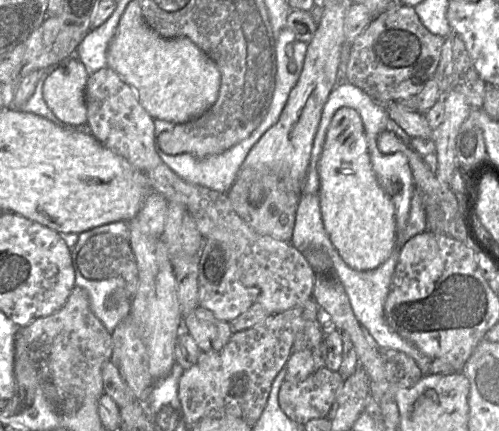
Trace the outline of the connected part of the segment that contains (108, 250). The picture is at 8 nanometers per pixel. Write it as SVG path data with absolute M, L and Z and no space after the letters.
M121 221L119 225L112 222L80 233L76 244L72 249L71 260L75 272L75 285L85 282L84 278L89 280L103 280L110 277L121 277L124 279L126 284L125 290L127 292L127 298L131 299L137 289L138 270L136 260L130 246L127 222Z

